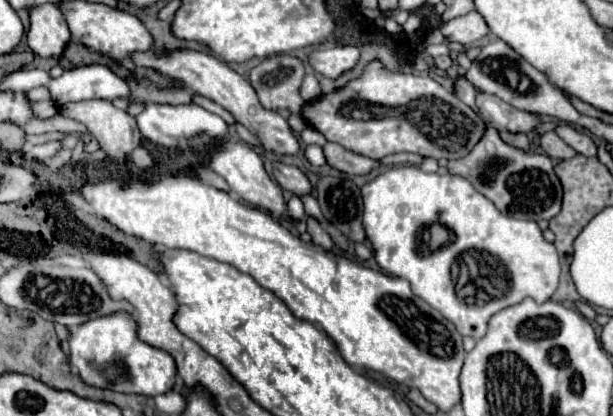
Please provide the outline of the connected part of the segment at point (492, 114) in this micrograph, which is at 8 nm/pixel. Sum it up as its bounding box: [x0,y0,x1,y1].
[477,93,541,133]

